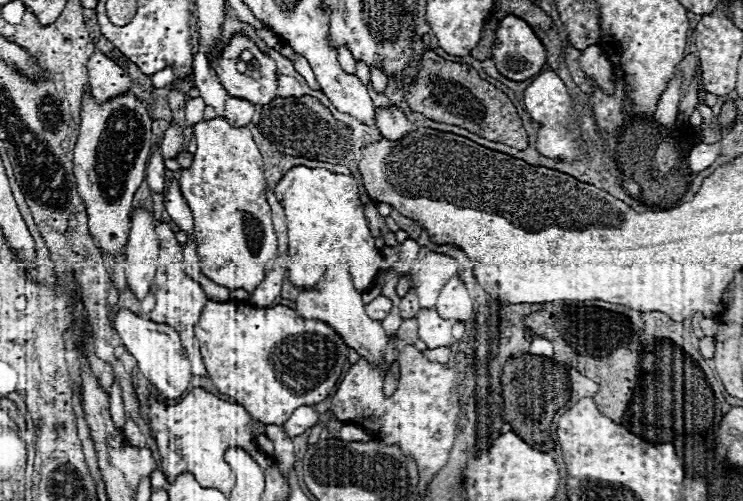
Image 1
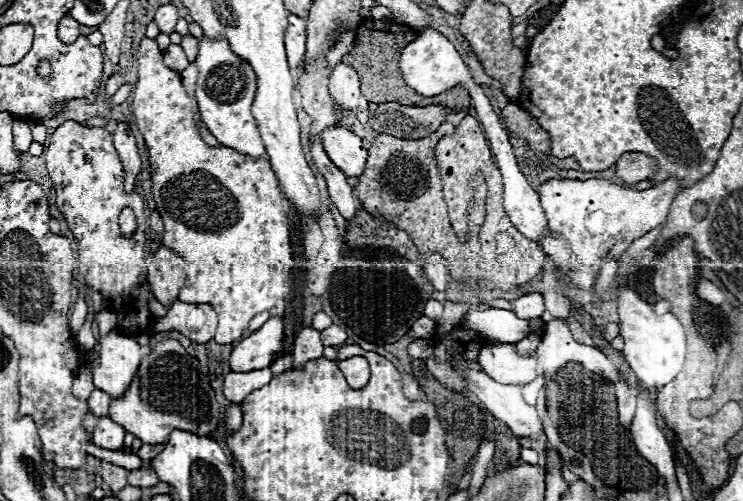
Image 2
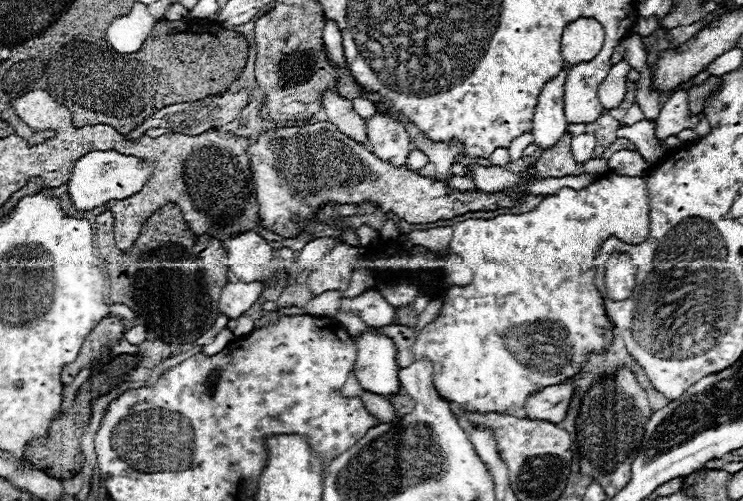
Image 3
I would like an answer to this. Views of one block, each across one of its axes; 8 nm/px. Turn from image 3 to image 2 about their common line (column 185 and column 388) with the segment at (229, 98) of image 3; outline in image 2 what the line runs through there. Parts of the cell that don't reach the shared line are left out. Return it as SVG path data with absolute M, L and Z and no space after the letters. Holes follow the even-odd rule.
M386 102L372 106L368 124L380 134L404 136L408 140L420 140L436 132L440 124L446 122L446 116L452 110L446 106L402 106L396 102Z

